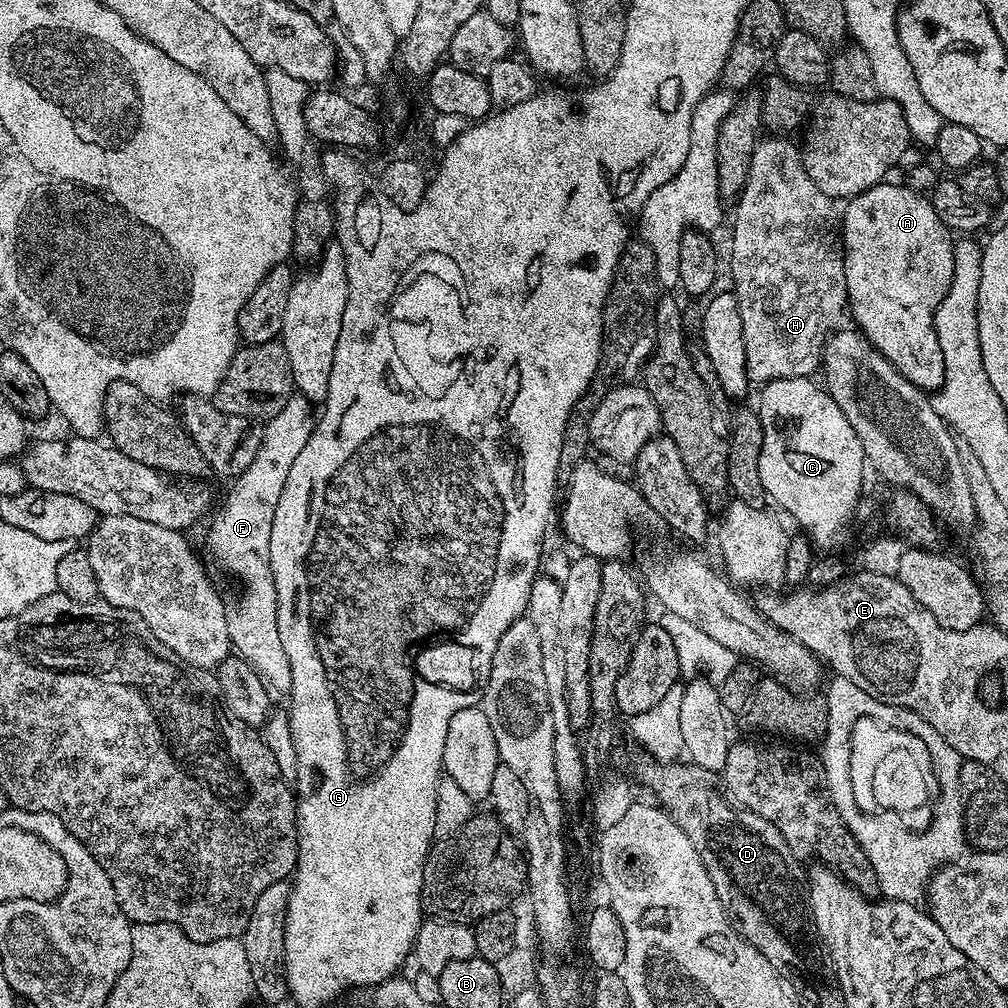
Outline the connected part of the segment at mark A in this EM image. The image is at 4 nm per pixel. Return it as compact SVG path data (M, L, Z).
M881 182L847 201L848 209L842 212L842 243L844 245L844 269L846 270L846 290L848 291L847 311L853 316L855 327L865 338L886 357L911 384L925 390L935 390L944 385L944 363L942 346L938 346L938 334L934 330L934 318L942 298L950 290L954 278L954 236L938 218L931 199L927 195L913 192L900 182Z

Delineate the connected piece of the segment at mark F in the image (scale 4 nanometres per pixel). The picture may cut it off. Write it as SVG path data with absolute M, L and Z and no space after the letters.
M294 394L290 398L290 402L286 402L286 406L282 406L282 410L278 410L278 414L274 414L274 418L270 418L263 425L260 433L260 445L258 446L258 454L254 454L254 462L250 462L250 466L246 466L246 470L242 475L235 477L232 493L224 500L224 505L220 508L220 514L213 520L212 529L208 532L208 548L212 551L212 556L216 560L220 560L220 564L232 576L240 579L240 584L244 589L236 596L236 601L231 601L228 608L228 633L230 634L230 642L233 649L238 653L240 659L248 661L252 665L257 674L264 679L265 684L274 686L283 694L292 691L292 671L290 670L290 658L286 658L286 650L282 646L282 634L278 634L278 594L274 590L274 574L270 570L270 526L274 526L274 510L278 507L278 497L282 495L282 486L286 486L286 477L290 474L290 466L294 466L294 458L298 458L298 454L302 454L302 446L306 446L306 442L312 437L312 429L314 427L314 412L312 416L313 401L307 400L304 396Z

